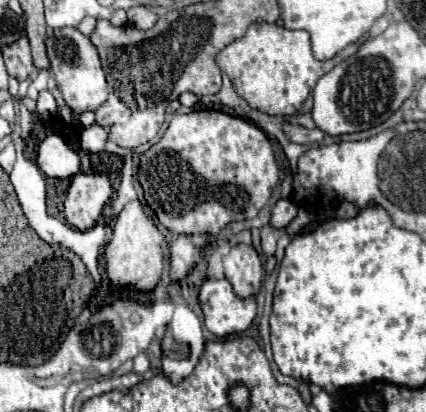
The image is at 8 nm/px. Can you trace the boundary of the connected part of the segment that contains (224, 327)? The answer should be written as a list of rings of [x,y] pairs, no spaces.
[[[226,278],[206,280],[202,284],[200,306],[206,328],[218,338],[244,332],[258,310],[256,296],[238,298]]]

